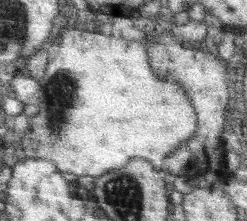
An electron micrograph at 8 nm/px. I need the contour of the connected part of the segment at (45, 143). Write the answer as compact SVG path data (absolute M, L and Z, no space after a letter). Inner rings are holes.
M79 29L67 31L63 35L63 43L59 45L57 55L47 63L47 71L45 71L43 79L39 81L39 85L45 89L45 99L41 101L41 109L39 109L37 115L29 117L28 127L20 140L23 153L25 153L27 158L47 158L56 164L58 170L72 179L81 175L99 177L103 173L107 173L107 171L111 172L111 169L115 171L116 169L123 168L129 160L137 158L149 160L154 168L163 169L165 167L165 157L173 150L176 150L177 147L183 145L184 141L189 140L191 136L195 135L197 124L199 123L197 121L196 110L192 108L192 103L189 102L185 90L179 86L179 81L176 81L170 75L161 76L152 72L151 59L148 57L147 46L145 46L144 42L141 43L134 40L123 41L123 38L117 38L117 41L113 41L111 37L113 36L108 33L103 35L99 33L97 35L97 33L89 33L89 31L85 31L81 35ZM45 83L49 83L49 127L47 127L47 85Z

